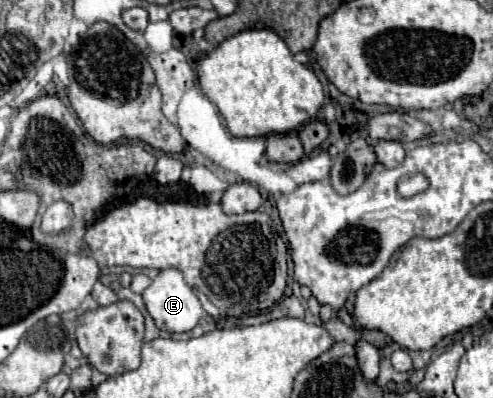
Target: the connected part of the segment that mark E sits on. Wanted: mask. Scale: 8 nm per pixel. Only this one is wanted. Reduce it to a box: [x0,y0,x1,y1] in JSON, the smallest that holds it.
[140,268,226,332]

